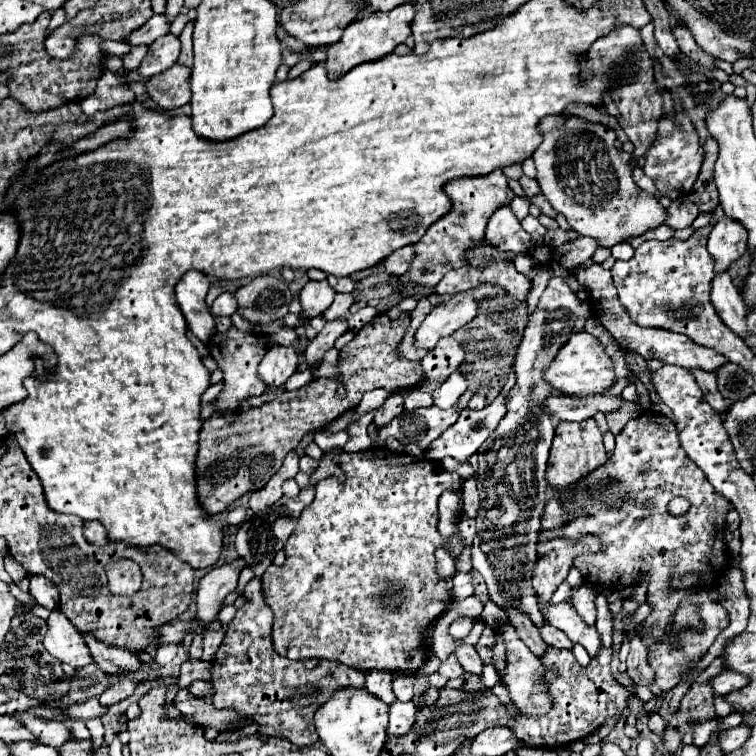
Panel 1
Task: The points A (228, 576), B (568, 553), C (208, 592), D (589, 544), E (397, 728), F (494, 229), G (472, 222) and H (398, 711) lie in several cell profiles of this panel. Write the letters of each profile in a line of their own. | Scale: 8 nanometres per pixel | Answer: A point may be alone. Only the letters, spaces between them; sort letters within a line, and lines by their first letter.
A C
B D
E H
F
G

